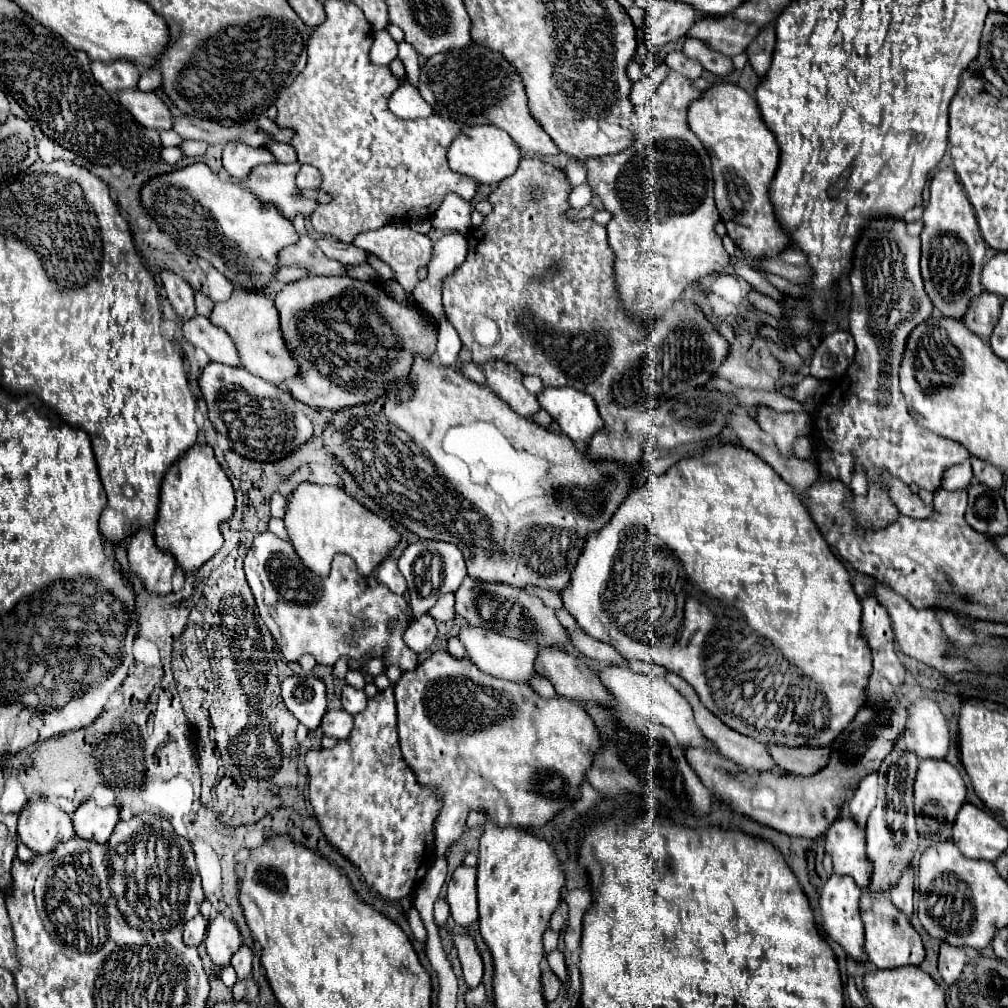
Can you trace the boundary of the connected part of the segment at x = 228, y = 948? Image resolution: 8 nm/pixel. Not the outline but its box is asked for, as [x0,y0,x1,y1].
[205,913,241,967]

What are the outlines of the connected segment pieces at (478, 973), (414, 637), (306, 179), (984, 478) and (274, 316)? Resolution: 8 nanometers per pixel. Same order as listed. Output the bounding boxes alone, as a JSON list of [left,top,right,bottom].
[[455,937,483,987],[405,613,437,653],[297,165,321,189],[971,457,1003,489],[211,289,299,391]]

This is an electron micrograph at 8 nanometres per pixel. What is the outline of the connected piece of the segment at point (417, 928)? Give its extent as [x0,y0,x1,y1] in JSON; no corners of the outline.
[407,907,425,943]

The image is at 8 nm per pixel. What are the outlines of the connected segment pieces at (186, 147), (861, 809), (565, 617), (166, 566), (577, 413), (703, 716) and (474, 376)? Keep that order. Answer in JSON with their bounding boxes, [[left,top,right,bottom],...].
[[181,141,207,155],[851,773,877,829],[555,609,585,633],[129,529,175,595],[537,387,605,449],[667,673,787,773],[461,363,487,385]]

